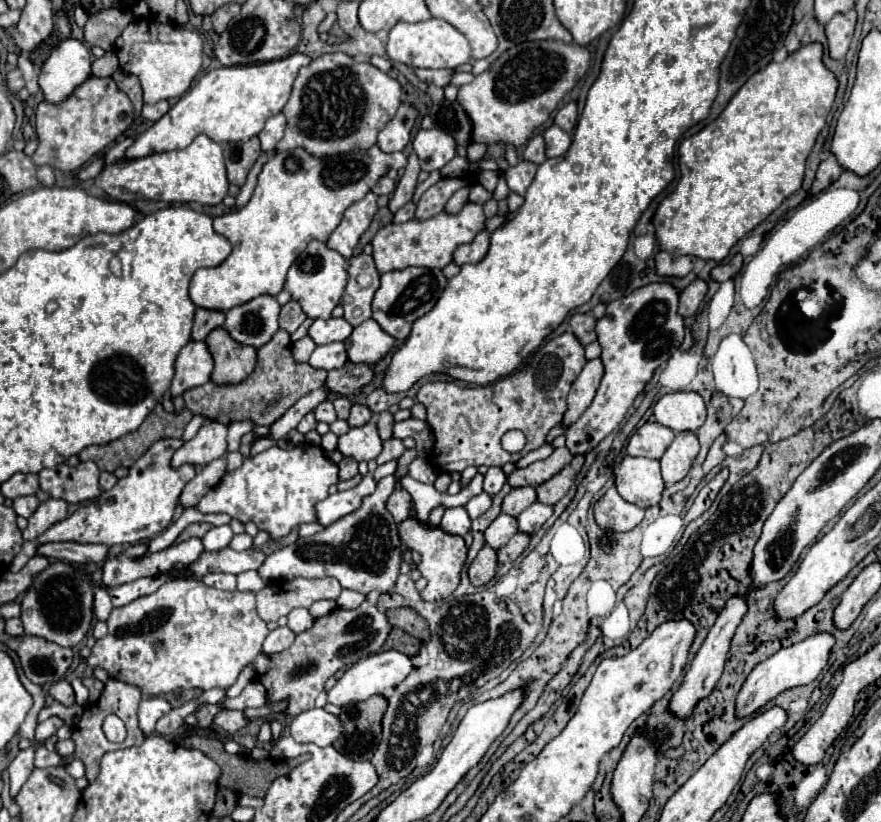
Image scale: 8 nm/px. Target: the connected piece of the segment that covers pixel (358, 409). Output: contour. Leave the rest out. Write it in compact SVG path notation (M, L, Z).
M354 404L350 410L348 424L350 426L364 426L368 420L372 420L372 412L364 404Z

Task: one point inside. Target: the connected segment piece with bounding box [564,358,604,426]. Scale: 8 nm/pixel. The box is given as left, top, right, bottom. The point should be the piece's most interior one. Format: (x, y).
(585, 386)

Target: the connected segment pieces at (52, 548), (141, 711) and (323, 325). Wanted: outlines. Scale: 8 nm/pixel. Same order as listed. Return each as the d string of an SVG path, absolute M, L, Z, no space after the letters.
M46 542L38 546L38 554L46 558L66 560L66 562L102 562L108 554L104 544L78 544L78 542Z
M162 696L144 698L144 700L140 702L140 708L138 708L138 720L140 720L142 732L144 732L146 736L152 734L156 720L158 720L162 714L170 712L170 710L172 710L170 702L168 702L166 698L162 698Z
M328 318L328 320L314 320L314 324L308 330L308 336L316 342L316 344L330 344L330 342L338 342L338 340L346 340L352 334L352 324L346 322L346 318Z

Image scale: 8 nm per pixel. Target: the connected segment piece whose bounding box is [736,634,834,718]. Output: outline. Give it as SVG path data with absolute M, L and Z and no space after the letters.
M814 634L790 648L778 650L774 656L760 662L748 674L744 686L740 688L740 692L736 696L736 718L744 718L744 716L758 712L764 704L768 704L770 700L774 700L780 692L784 692L788 688L814 682L818 678L818 674L826 668L828 654L830 654L832 646L834 646L834 638L830 634Z

